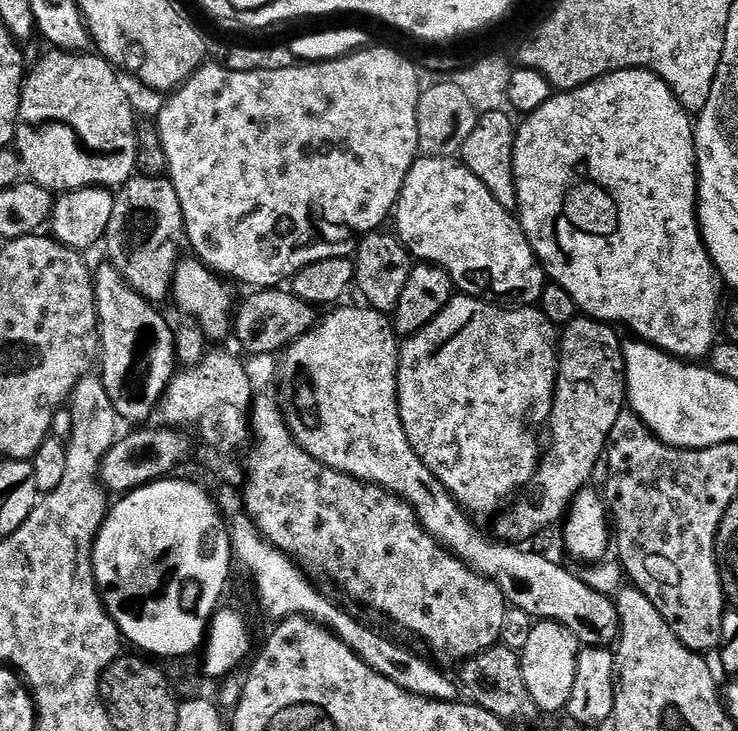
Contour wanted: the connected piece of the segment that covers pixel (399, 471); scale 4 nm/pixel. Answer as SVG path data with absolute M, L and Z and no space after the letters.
M367 306L342 307L333 307L329 311L332 313L325 320L323 317L305 336L299 336L295 342L283 349L279 357L281 360L278 399L282 416L302 450L306 450L306 454L310 454L327 468L333 468L335 472L352 476L366 484L376 484L393 496L399 496L416 515L416 521L439 542L440 547L447 548L456 559L463 560L478 575L498 585L505 601L515 611L517 608L518 611L533 616L531 619L536 622L553 620L554 623L561 624L584 646L596 646L596 628L604 632L604 628L608 628L608 612L612 612L612 633L619 637L620 615L613 597L596 592L582 579L577 579L575 584L568 580L560 581L559 574L555 572L554 561L547 560L536 552L523 552L526 551L523 547L511 546L509 543L491 544L468 521L471 519L464 509L456 503L446 486L442 486L442 482L438 482L438 478L434 478L431 470L420 461L406 438L406 430L400 417L400 403L396 397L400 344L393 321L385 313L376 312Z

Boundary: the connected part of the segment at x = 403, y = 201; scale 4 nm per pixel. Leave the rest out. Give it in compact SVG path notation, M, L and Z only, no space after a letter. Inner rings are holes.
M421 155L410 166L400 200L394 209L395 235L404 243L409 256L425 264L436 264L450 274L453 285L468 298L491 301L496 306L536 306L544 296L546 273L526 238L519 219L478 182L466 165L448 156Z

